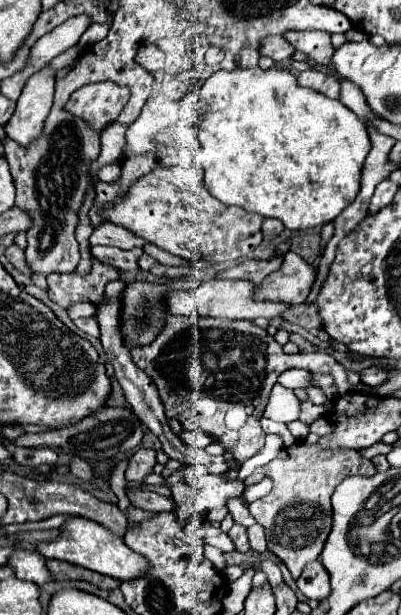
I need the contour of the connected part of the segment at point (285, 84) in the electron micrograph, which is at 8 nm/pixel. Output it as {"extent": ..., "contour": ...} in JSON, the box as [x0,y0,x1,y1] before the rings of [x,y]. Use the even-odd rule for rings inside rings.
{"extent":[135,20,371,230],"contour":[[[179,20],[177,25],[176,34],[160,39],[160,48],[142,43],[135,58],[154,78],[153,94],[139,116],[141,122],[151,122],[155,134],[155,152],[149,154],[167,156],[167,166],[159,168],[203,168],[203,182],[217,200],[277,218],[289,230],[335,220],[355,200],[359,172],[371,150],[363,120],[343,102],[301,88],[289,70],[219,70],[205,80],[207,50],[191,50],[193,32]]]}

